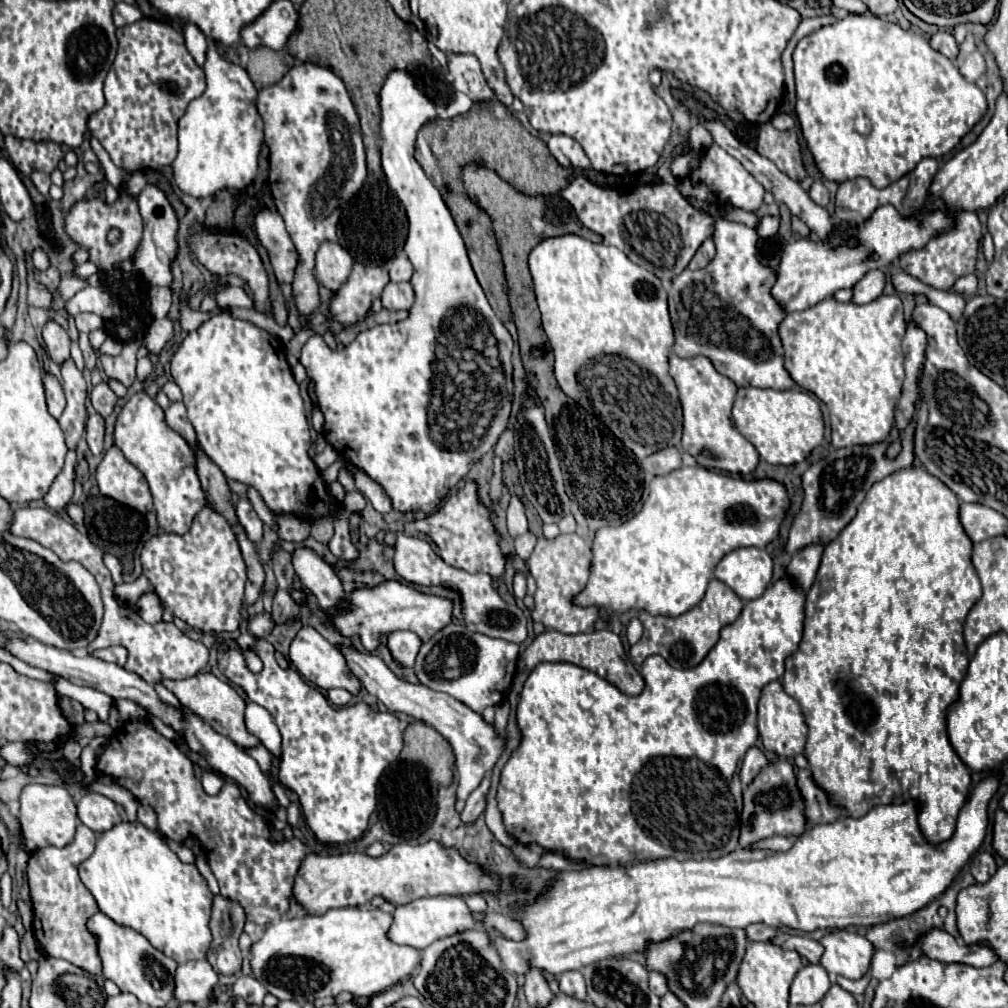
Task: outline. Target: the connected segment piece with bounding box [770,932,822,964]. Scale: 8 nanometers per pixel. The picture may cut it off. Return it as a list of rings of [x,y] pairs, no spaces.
[[[780,932],[770,942],[786,950],[796,950],[800,956],[806,956],[812,964],[818,964],[818,954],[822,954],[822,946],[818,946],[816,940],[806,938],[806,936],[790,936],[790,934]]]

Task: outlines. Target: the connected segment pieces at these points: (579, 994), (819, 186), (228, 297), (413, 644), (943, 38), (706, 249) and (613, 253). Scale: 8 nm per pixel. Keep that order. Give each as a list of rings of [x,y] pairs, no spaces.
[[[572,970],[572,972],[564,972],[558,976],[558,982],[560,982],[560,992],[572,996],[572,998],[578,998],[578,1000],[586,1000],[586,984],[584,984],[584,976],[578,972],[578,970]]]
[[[814,182],[808,194],[810,194],[810,198],[812,198],[816,204],[820,204],[820,206],[826,206],[828,200],[830,200],[830,194],[828,194],[828,190],[826,190],[826,186],[824,186],[822,182]]]
[[[218,288],[216,302],[220,306],[240,306],[240,308],[252,308],[252,298],[240,290],[240,288]]]
[[[396,630],[388,636],[388,648],[390,648],[394,660],[404,668],[414,666],[420,646],[422,646],[420,636],[410,630]]]
[[[946,30],[936,32],[936,34],[930,38],[930,46],[932,46],[934,50],[942,52],[942,54],[944,54],[946,58],[950,58],[950,60],[956,60],[956,56],[958,56],[958,44],[956,44],[954,36],[952,36],[950,32],[946,32]]]
[[[706,238],[706,240],[702,242],[702,246],[698,248],[698,252],[694,254],[694,258],[690,260],[688,268],[690,268],[690,270],[698,270],[698,268],[704,268],[704,266],[708,266],[708,262],[714,258],[714,254],[716,254],[714,240],[712,240],[712,238]]]
[[[576,234],[542,240],[530,252],[530,272],[542,314],[542,328],[556,356],[554,374],[564,394],[576,402],[586,396],[600,420],[636,454],[636,458],[646,458],[668,446],[680,446],[682,408],[676,384],[668,374],[674,332],[668,316],[666,290],[660,278],[634,264],[622,250],[594,244]]]

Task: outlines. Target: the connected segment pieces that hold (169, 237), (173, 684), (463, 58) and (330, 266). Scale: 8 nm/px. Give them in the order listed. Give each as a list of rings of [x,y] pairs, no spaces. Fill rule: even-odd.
[[[148,184],[138,194],[138,204],[140,204],[140,214],[144,218],[144,236],[142,236],[140,248],[134,254],[134,260],[122,262],[122,268],[130,270],[130,272],[140,272],[146,278],[146,282],[152,286],[170,288],[172,280],[174,280],[174,276],[170,272],[170,264],[178,252],[178,218],[176,218],[176,212],[170,206],[164,192],[152,184]]]
[[[200,672],[192,678],[186,678],[186,680],[160,680],[160,684],[164,684],[186,708],[190,708],[194,714],[198,714],[218,734],[230,738],[240,748],[252,748],[252,746],[260,744],[258,738],[254,738],[244,726],[244,706],[246,706],[244,700],[238,696],[238,692],[230,684],[222,682],[214,674]]]
[[[448,54],[450,72],[454,74],[454,88],[458,92],[468,94],[472,102],[490,102],[494,100],[494,92],[486,84],[486,78],[480,70],[480,62],[470,54]]]
[[[326,242],[316,254],[316,278],[324,288],[338,292],[348,280],[352,264],[352,256],[340,244]]]

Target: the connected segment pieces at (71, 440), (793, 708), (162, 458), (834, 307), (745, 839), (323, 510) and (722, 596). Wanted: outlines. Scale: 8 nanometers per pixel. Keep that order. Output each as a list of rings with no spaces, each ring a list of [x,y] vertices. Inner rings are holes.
[[[66,360],[62,364],[62,388],[66,394],[66,408],[64,408],[62,416],[58,418],[58,422],[66,436],[68,448],[76,448],[76,444],[82,438],[84,428],[86,428],[88,388],[86,388],[82,372],[76,368],[76,364],[72,360]]]
[[[778,680],[770,682],[762,690],[762,698],[760,698],[760,704],[758,704],[758,730],[760,730],[760,738],[764,742],[764,748],[778,754],[778,756],[794,758],[794,756],[804,752],[806,734],[808,734],[804,716],[800,712],[798,702],[782,690],[782,684]]]
[[[136,392],[132,400],[128,400],[126,406],[122,408],[116,420],[114,440],[116,446],[124,452],[126,460],[146,476],[160,528],[164,532],[184,534],[190,528],[194,514],[202,510],[206,500],[194,470],[194,452],[190,450],[186,440],[182,440],[166,424],[162,408],[150,396],[146,396],[144,402],[144,392]]]
[[[878,296],[876,300],[854,306],[852,302],[838,302],[834,298],[824,298],[816,306],[790,312],[782,326],[780,338],[786,350],[786,368],[800,388],[816,394],[830,412],[830,428],[832,428],[832,446],[870,446],[884,442],[890,436],[894,424],[894,410],[900,398],[902,382],[904,382],[904,354],[902,354],[902,336],[906,332],[904,312],[900,298],[894,296]]]
[[[774,760],[768,766],[764,766],[758,776],[744,788],[744,810],[742,810],[742,820],[740,820],[740,846],[748,848],[758,840],[764,838],[772,838],[772,836],[798,836],[806,830],[808,826],[808,818],[806,818],[806,804],[804,798],[796,786],[796,780],[792,784],[792,776],[794,766],[786,760]]]
[[[228,312],[218,314],[182,340],[180,348],[172,356],[172,378],[182,388],[184,404],[188,408],[188,418],[196,428],[198,444],[218,464],[226,478],[254,486],[272,512],[294,514],[306,522],[332,516],[340,510],[340,504],[328,492],[322,476],[318,482],[320,486],[316,488],[320,472],[308,456],[308,448],[312,444],[308,420],[299,385],[286,362],[280,340],[272,340],[266,330],[244,320],[236,320]]]
[[[712,580],[702,602],[692,610],[684,612],[682,616],[668,618],[668,616],[650,616],[648,612],[640,612],[644,634],[634,646],[630,646],[630,660],[634,664],[642,664],[644,658],[652,654],[660,654],[674,668],[694,668],[706,658],[710,648],[718,642],[720,630],[732,624],[740,616],[742,606],[744,602],[724,582]]]

